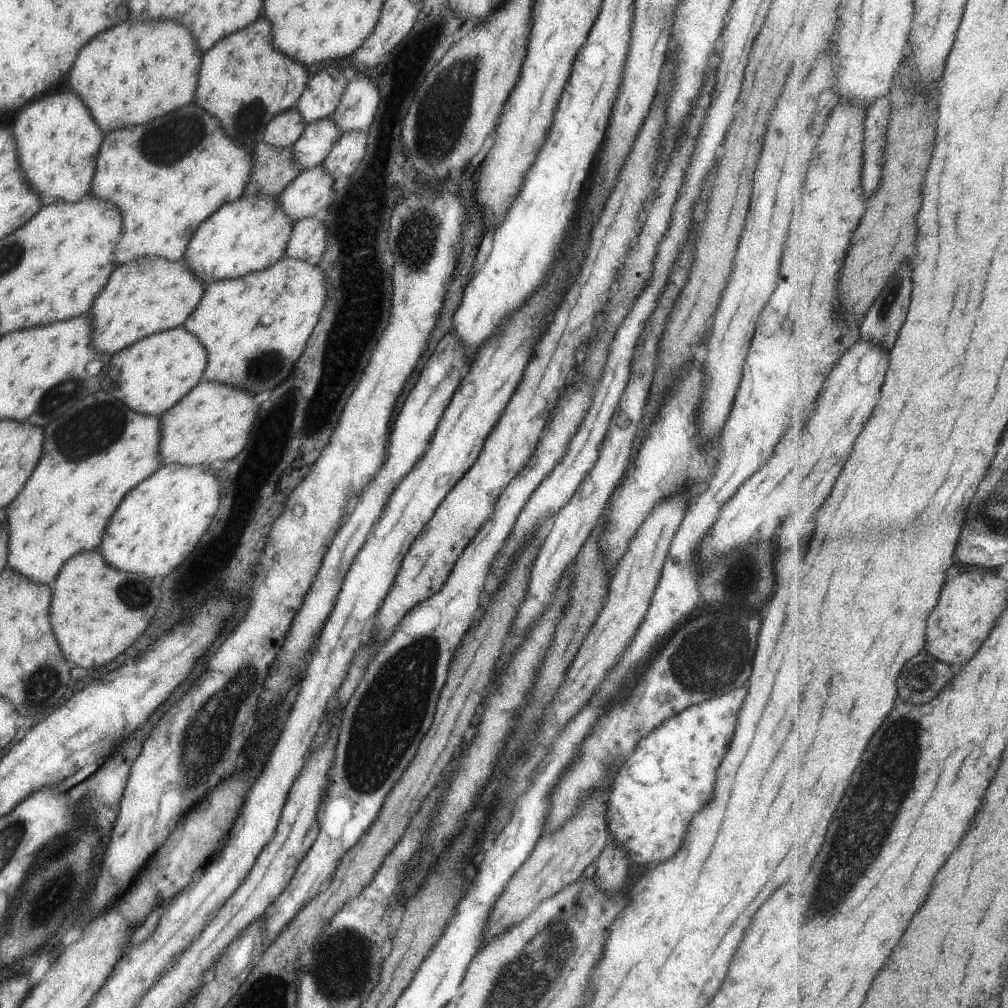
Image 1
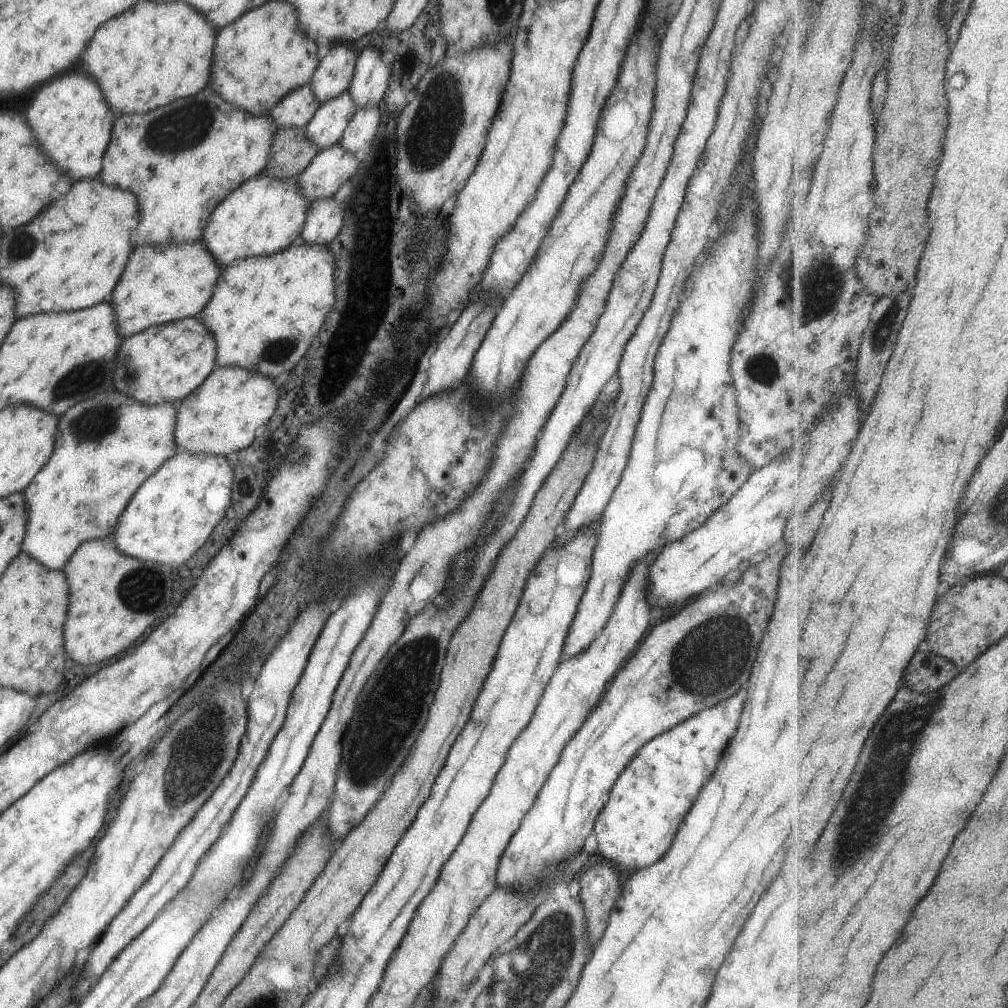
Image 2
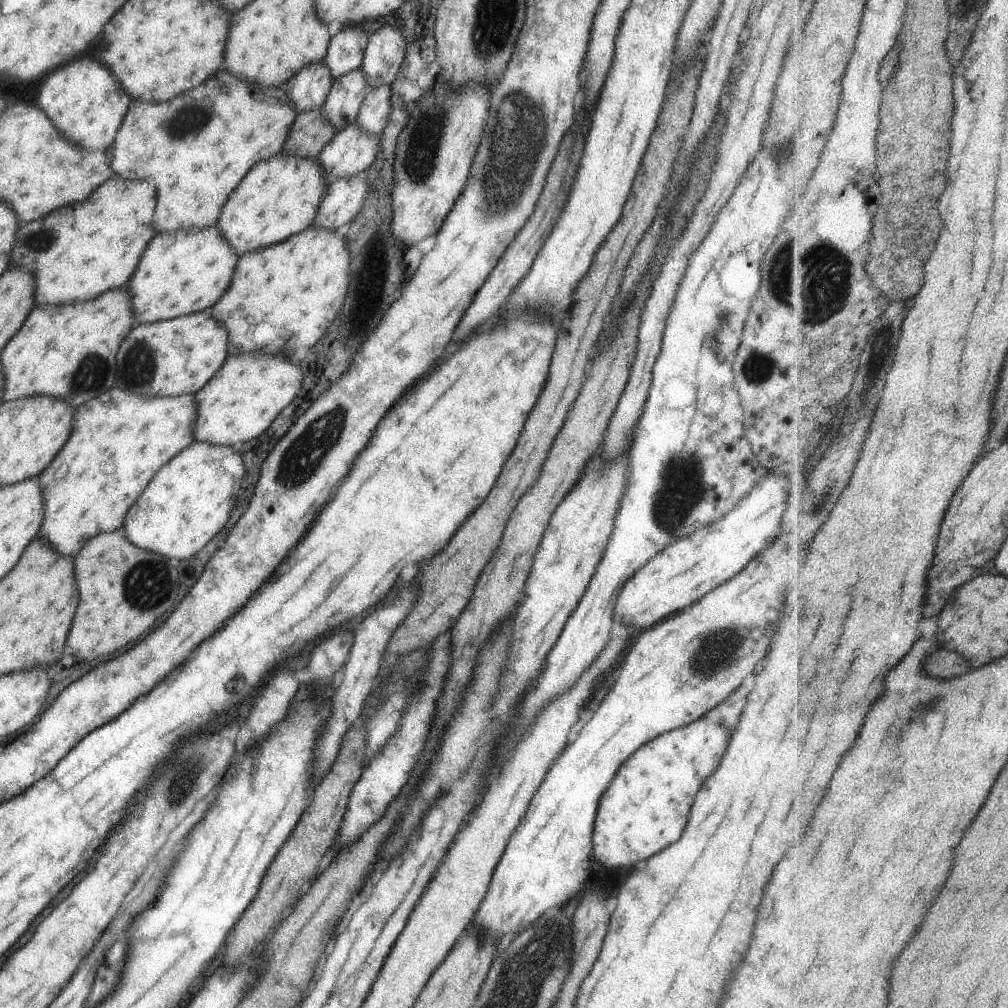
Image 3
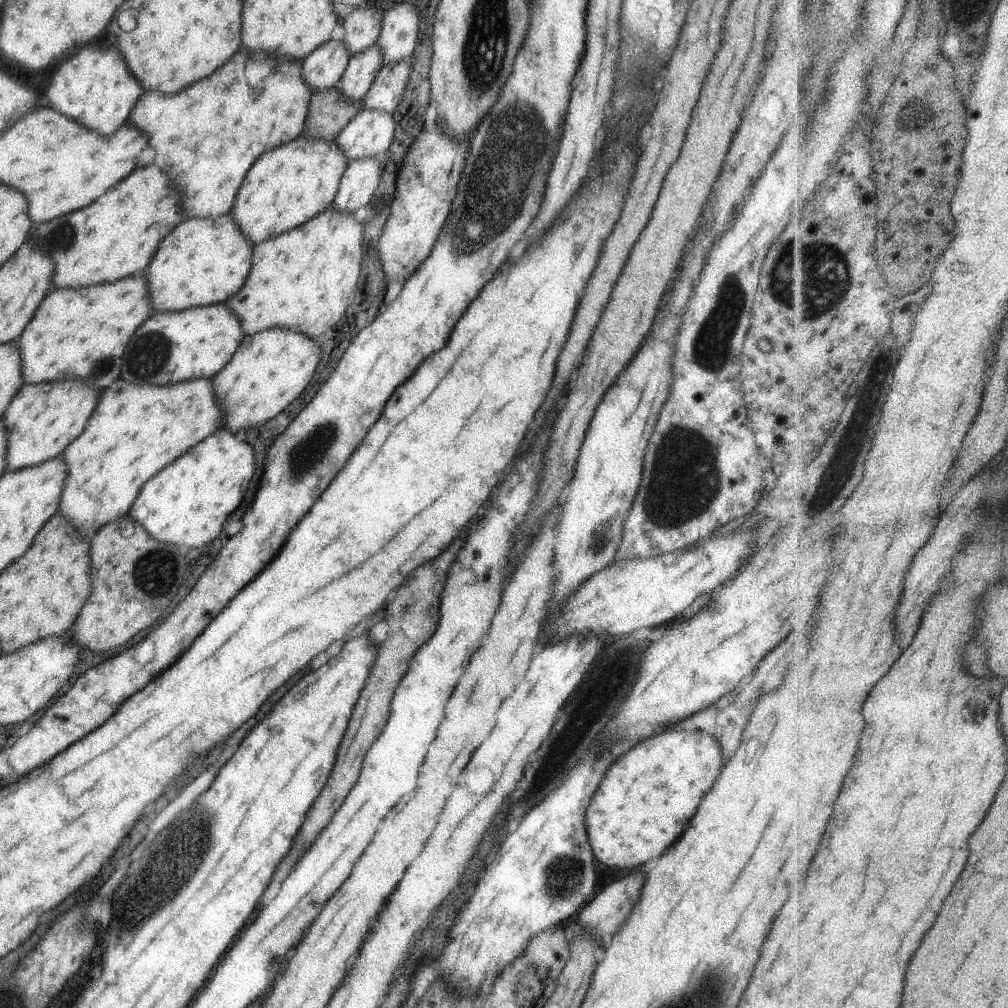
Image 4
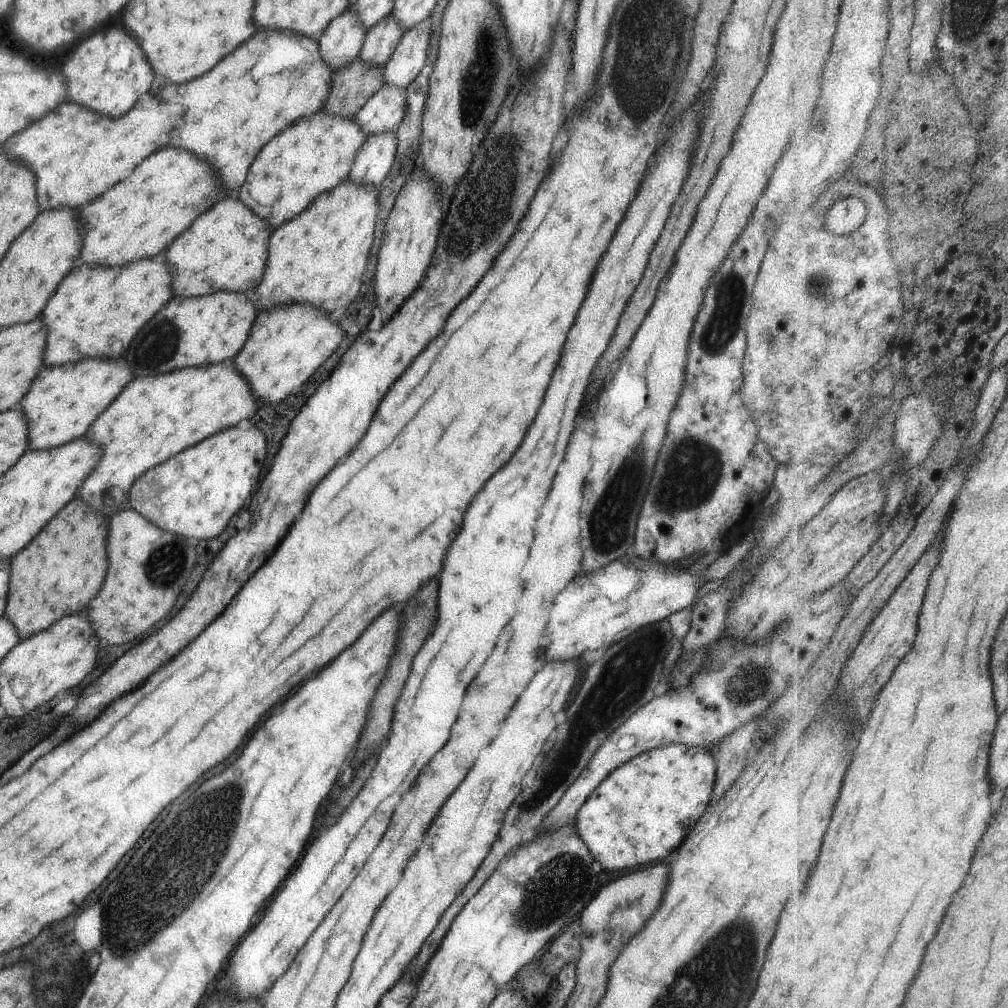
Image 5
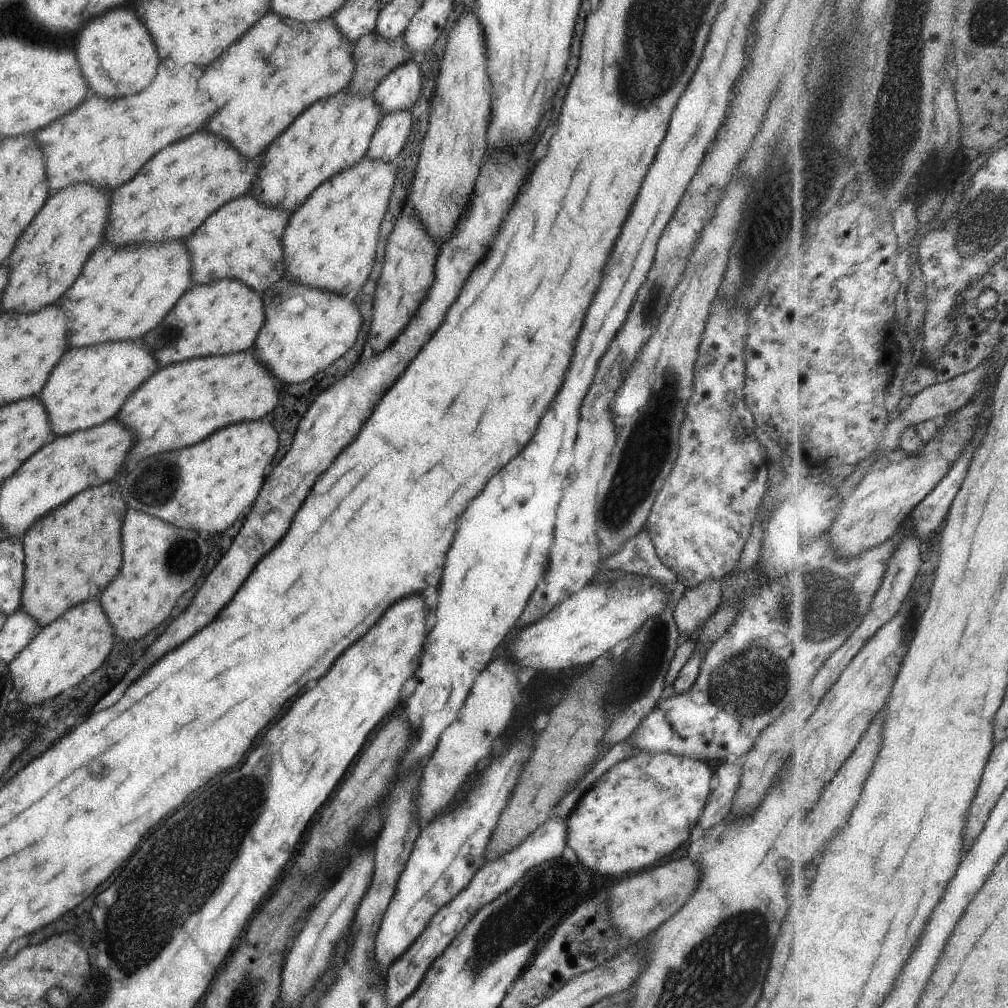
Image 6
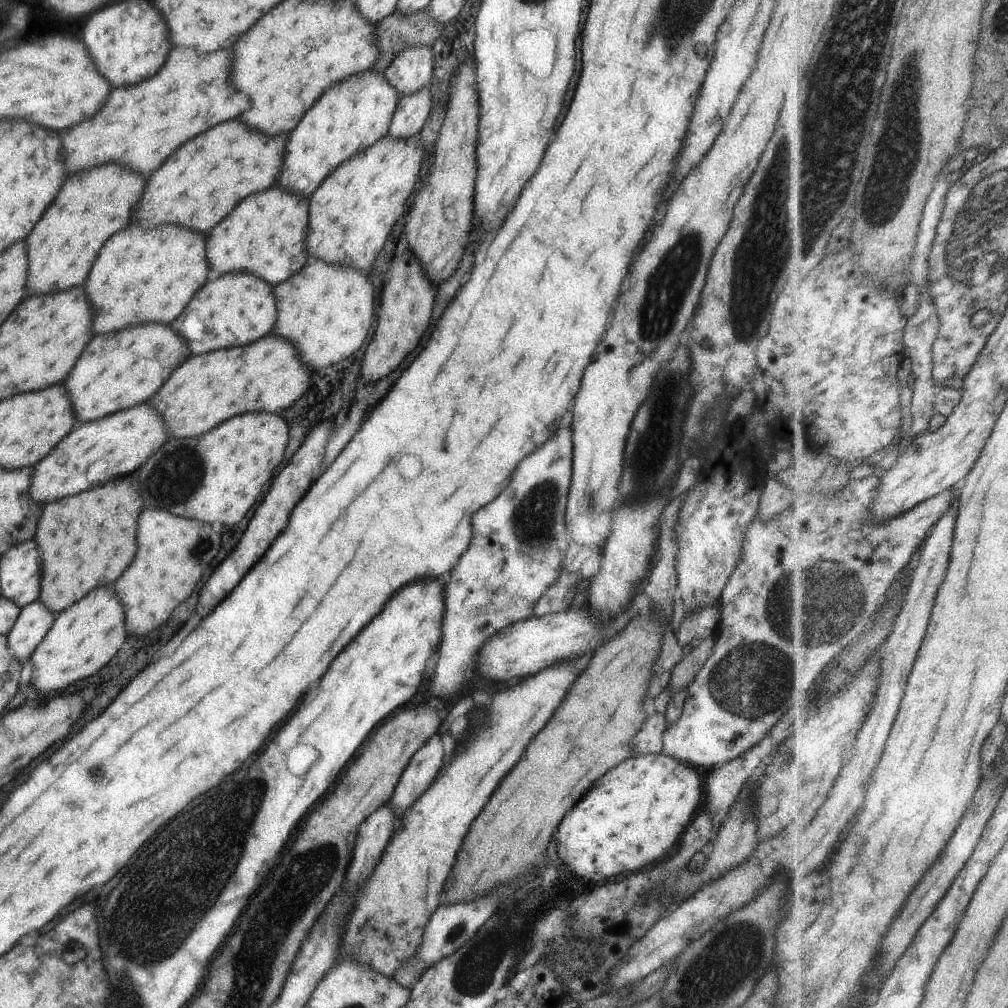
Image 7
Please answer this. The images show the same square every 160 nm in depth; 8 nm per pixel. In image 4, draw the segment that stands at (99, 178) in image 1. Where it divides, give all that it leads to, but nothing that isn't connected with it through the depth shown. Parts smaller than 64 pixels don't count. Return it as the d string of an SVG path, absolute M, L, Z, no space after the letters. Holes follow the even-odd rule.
M239 50L239 52L235 52L235 54L237 54L237 62L231 62L231 60L227 60L227 62L223 64L223 66L219 66L219 68L217 68L215 72L211 72L211 76L207 76L207 78L203 78L203 80L195 82L193 86L187 86L187 88L183 88L181 92L177 92L177 94L173 94L173 96L167 96L167 94L159 94L159 92L153 92L153 90L149 90L149 92L143 92L143 94L141 94L141 98L138 98L137 102L135 102L135 106L133 106L133 110L131 110L131 114L129 114L129 122L131 122L131 124L133 124L135 128L139 128L139 130L143 130L143 132L147 132L147 134L149 134L149 142L147 142L147 150L149 150L149 152L153 150L153 152L151 152L151 156L149 156L149 164L153 162L155 166L163 168L163 170L167 172L167 176L171 178L171 182L173 182L173 184L175 184L175 186L179 188L179 196L183 196L183 212L185 212L185 216L195 216L199 218L205 218L205 217L216 217L222 215L223 213L229 213L229 210L232 209L232 204L235 195L237 194L237 191L241 186L243 177L245 176L247 169L253 164L253 162L255 162L255 158L257 158L257 156L259 156L259 154L261 154L263 151L275 148L277 145L286 143L287 141L290 141L292 138L295 138L297 135L301 134L304 127L304 122L307 116L307 107L310 101L311 92L310 92L310 86L302 79L302 70L300 68L301 62L292 61L291 59L285 57L285 58L279 58L279 60L285 59L285 62L281 62L281 64L279 64L279 62L275 62L277 58L271 58L271 55L269 55L269 58L263 58L263 60L271 60L271 64L269 64L269 72L267 72L267 70L261 70L261 72L265 72L267 76L265 76L265 78L261 78L259 82L255 82L257 86L251 86L251 84L249 84L249 80L247 80L247 70L245 70L247 66L251 68L251 64L253 64L253 62L249 62L249 54L251 54L251 52L245 52L245 50L241 52L241 50Z

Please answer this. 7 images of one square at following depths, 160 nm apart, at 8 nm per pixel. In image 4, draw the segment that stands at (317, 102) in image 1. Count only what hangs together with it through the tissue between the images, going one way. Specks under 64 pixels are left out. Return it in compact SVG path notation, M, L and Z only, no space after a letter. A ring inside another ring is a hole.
M373 5L370 7L355 7L343 17L341 26L345 43L350 56L362 51L376 42L380 33L383 11Z

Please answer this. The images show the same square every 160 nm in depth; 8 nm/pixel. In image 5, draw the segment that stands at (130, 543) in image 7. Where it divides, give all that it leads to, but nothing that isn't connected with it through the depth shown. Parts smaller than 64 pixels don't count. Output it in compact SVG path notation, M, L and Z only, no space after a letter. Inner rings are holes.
M75 496L45 522L33 540L11 560L11 580L3 617L14 624L21 641L51 626L61 616L85 610L87 602L97 594L107 570L107 522L101 518L103 516Z

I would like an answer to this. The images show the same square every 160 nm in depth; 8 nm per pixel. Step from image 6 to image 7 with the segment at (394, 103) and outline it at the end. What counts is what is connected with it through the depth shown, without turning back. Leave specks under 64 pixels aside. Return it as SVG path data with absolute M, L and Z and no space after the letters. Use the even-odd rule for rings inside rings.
M411 45L398 52L384 70L384 79L397 91L398 98L429 84L432 77L432 48Z

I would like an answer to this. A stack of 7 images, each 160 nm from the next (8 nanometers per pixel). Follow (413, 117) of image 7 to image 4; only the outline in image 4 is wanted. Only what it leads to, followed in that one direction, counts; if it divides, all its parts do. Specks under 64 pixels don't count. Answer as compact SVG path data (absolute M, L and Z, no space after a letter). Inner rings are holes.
M363 157L348 162L341 175L331 206L338 211L353 213L367 204L379 184L382 166L376 157Z

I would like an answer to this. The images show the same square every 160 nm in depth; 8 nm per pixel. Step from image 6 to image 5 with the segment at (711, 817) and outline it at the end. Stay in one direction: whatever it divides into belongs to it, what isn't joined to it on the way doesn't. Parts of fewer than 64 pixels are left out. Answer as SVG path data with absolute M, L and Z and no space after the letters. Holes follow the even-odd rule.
M749 721L746 725L735 729L729 736L720 740L711 750L716 766L711 802L719 800L721 794L731 786L731 782L743 770L745 756L747 756L747 750L751 746L753 728L755 728L755 722Z

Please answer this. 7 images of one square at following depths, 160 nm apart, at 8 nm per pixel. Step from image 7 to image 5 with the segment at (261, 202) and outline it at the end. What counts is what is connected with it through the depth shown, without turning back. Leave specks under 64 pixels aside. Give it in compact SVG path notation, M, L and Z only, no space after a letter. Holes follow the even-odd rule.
M223 198L193 224L181 232L165 252L165 264L171 268L170 289L173 296L201 296L219 290L245 292L261 280L268 255L271 226L259 220L241 200Z

